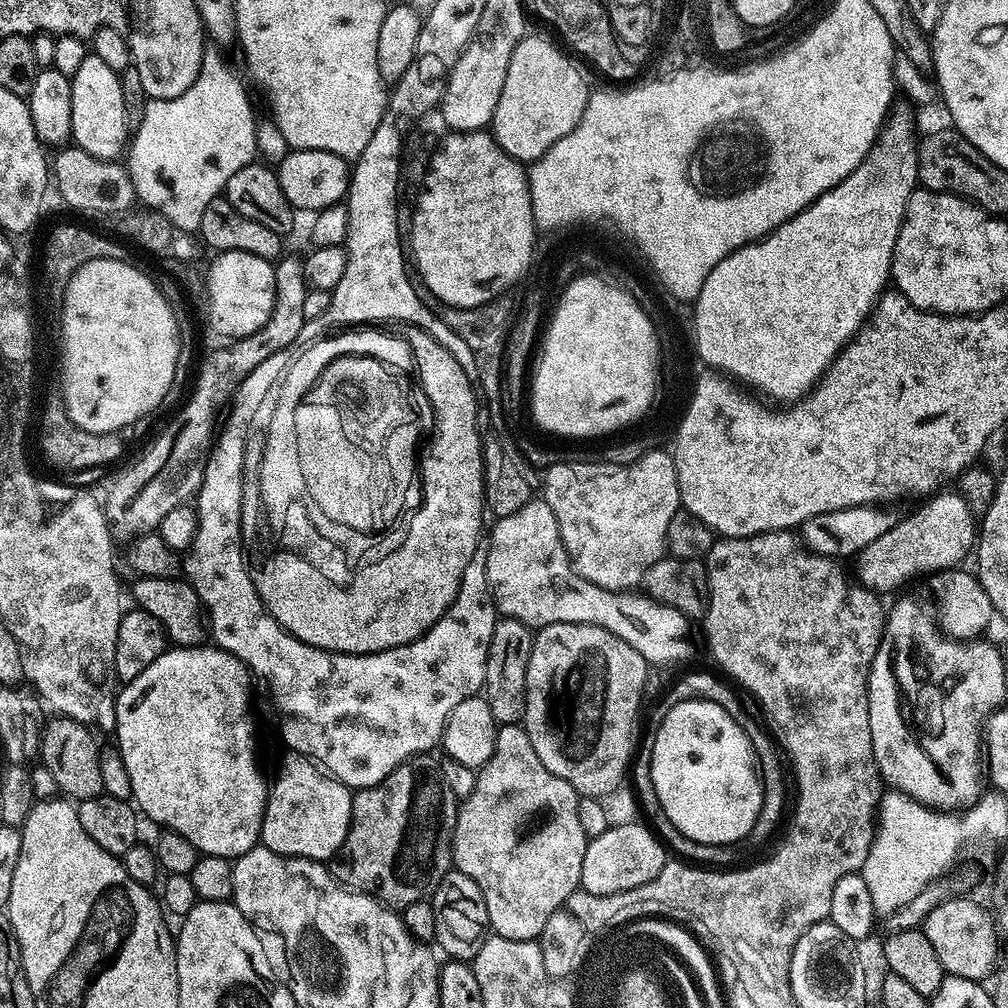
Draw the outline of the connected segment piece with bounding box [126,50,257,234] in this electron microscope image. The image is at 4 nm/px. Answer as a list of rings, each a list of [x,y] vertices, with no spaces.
[[[212,50],[205,51],[198,78],[194,78],[190,90],[173,100],[149,99],[145,103],[144,117],[134,129],[126,152],[126,160],[137,164],[137,168],[127,169],[129,178],[135,181],[135,199],[143,207],[170,218],[176,228],[189,234],[199,229],[206,206],[223,193],[230,174],[238,174],[242,166],[256,159],[256,124],[252,121],[252,104],[244,93],[244,84],[232,73],[231,66]]]

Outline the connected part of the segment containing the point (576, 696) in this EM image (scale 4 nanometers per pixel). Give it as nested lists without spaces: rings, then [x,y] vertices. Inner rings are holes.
[[[551,624],[535,633],[526,670],[524,718],[522,726],[550,774],[558,774],[580,796],[605,796],[625,783],[626,773],[634,759],[634,744],[642,736],[640,699],[648,680],[650,665],[622,638],[593,624]]]

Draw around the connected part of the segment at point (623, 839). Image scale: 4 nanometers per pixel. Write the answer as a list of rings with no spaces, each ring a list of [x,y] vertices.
[[[647,823],[614,824],[602,834],[591,837],[586,846],[586,858],[582,858],[580,888],[590,894],[618,894],[622,890],[634,890],[662,870],[666,862],[665,845],[659,835]]]

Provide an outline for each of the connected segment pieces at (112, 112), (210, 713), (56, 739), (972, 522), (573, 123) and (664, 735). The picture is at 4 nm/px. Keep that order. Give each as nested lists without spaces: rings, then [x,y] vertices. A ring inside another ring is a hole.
[[[89,54],[86,62],[78,66],[78,74],[70,77],[72,82],[72,135],[75,147],[81,148],[86,154],[96,159],[119,161],[125,155],[126,145],[130,140],[128,115],[122,102],[122,86],[119,75],[114,69],[106,66],[105,62],[96,55]]]
[[[215,646],[199,648],[169,647],[138,678],[127,681],[116,694],[116,731],[114,733],[115,747],[120,750],[120,757],[126,766],[126,774],[130,774],[132,800],[135,807],[145,817],[149,816],[161,829],[182,834],[182,838],[190,838],[194,846],[205,856],[226,856],[235,858],[246,854],[250,849],[260,844],[262,818],[268,801],[269,781],[264,781],[260,768],[256,765],[256,724],[252,721],[252,683],[254,677],[240,659],[234,654],[223,652]]]
[[[59,714],[51,717],[53,720],[43,725],[40,735],[39,759],[54,774],[57,789],[65,797],[79,802],[86,798],[105,795],[102,786],[102,766],[100,765],[101,745],[96,744],[93,729],[86,724],[71,720],[69,716]]]
[[[937,491],[929,495],[921,508],[916,508],[908,517],[897,519],[896,525],[882,538],[874,538],[870,546],[861,553],[861,579],[865,585],[877,593],[892,592],[903,586],[907,580],[922,572],[937,573],[939,570],[952,570],[970,553],[978,543],[978,516],[972,511],[968,499],[959,491]]]
[[[525,34],[518,46],[514,46],[514,54],[510,54],[510,70],[506,70],[506,82],[502,82],[502,94],[492,115],[490,131],[501,150],[515,160],[541,160],[546,150],[558,142],[558,138],[566,138],[566,134],[578,126],[586,110],[590,87],[584,81],[583,74],[572,65],[573,57],[567,51],[564,52],[559,52],[544,36]]]
[[[706,699],[678,701],[670,709],[669,713],[662,718],[661,726],[658,728],[654,738],[652,765],[650,766],[650,774],[653,776],[654,782],[654,794],[658,794],[658,802],[662,806],[662,810],[666,810],[666,818],[670,818],[670,822],[674,822],[674,826],[683,836],[698,843],[732,846],[735,845],[735,840],[742,838],[744,840],[749,835],[764,801],[762,781],[758,775],[757,765],[755,763],[752,765],[752,762],[754,762],[754,755],[748,736],[745,734],[742,726],[736,723],[734,718],[722,706],[715,705],[714,702]]]

